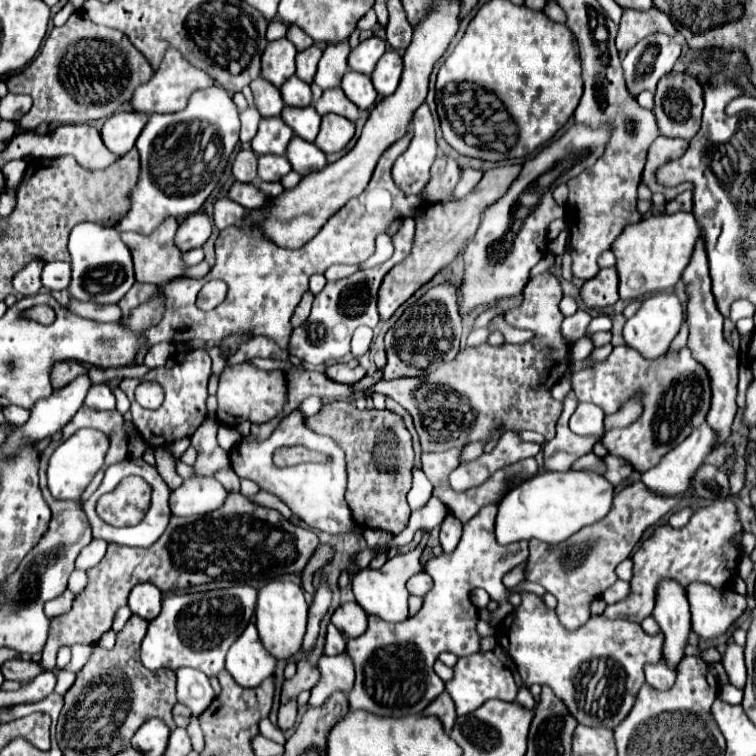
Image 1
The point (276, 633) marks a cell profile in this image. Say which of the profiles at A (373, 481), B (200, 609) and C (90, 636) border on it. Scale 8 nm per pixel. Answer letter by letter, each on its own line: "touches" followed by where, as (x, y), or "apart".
A: apart
B: touches (256, 601)
C: touches (272, 579)

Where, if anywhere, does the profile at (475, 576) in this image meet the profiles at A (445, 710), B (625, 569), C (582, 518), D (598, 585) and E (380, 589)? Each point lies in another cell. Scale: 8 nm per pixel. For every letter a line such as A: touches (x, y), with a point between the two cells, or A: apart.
A: touches (430, 701)
B: apart
C: touches (495, 532)
D: touches (527, 551)
E: touches (387, 620)

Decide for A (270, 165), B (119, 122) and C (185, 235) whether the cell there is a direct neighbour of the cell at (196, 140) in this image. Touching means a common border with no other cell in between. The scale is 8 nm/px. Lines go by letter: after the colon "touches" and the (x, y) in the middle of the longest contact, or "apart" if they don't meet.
A: apart
B: touches (141, 132)
C: touches (190, 214)

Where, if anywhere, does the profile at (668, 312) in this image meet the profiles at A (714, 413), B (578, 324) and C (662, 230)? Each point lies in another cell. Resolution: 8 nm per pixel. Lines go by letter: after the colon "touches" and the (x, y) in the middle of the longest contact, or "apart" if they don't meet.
A: touches (684, 310)
B: apart
C: touches (656, 291)

